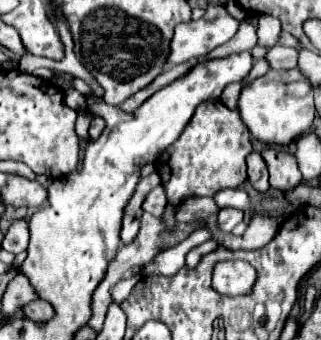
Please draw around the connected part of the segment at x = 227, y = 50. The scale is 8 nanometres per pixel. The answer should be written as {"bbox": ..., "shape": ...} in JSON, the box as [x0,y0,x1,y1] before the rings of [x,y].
{"bbox":[210,20,256,58],"shape":[[[242,20],[240,30],[232,36],[232,40],[226,42],[224,46],[218,46],[216,50],[212,50],[210,58],[224,58],[224,56],[230,56],[230,54],[252,50],[254,46],[256,46],[256,26]]]}

